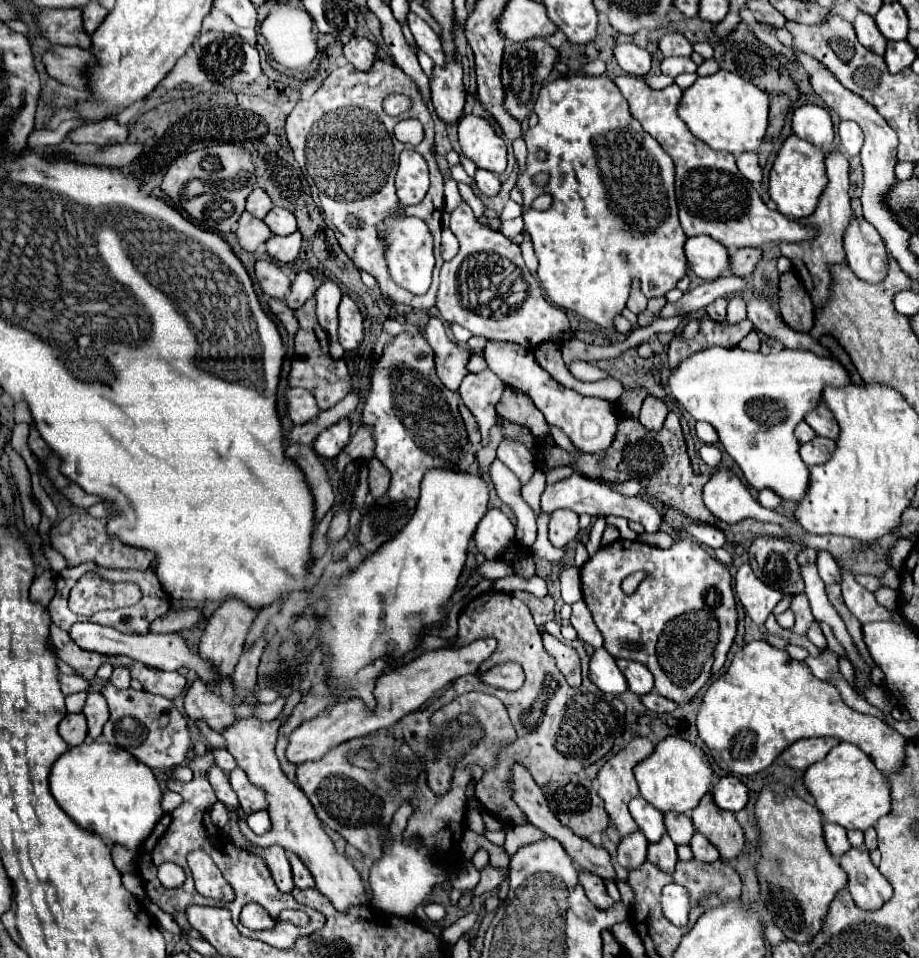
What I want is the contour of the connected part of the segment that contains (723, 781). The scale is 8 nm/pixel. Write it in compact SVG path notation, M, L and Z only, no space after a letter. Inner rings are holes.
M725 775L719 779L719 783L711 789L713 803L717 803L719 809L725 811L741 811L749 799L747 787L733 775Z

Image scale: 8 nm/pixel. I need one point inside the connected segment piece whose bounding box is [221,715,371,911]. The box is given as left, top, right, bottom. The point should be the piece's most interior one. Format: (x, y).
(251, 741)

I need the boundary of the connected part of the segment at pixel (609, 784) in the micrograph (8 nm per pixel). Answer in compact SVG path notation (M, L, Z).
M633 737L633 741L631 741L627 747L623 747L615 757L611 757L611 759L599 769L599 773L597 773L599 797L603 799L605 811L609 813L611 821L617 825L621 837L625 837L625 835L629 835L629 833L633 833L633 831L639 829L637 823L633 821L629 809L627 809L627 803L629 803L633 797L639 795L637 781L635 781L635 777L633 777L633 767L635 767L639 761L643 761L647 755L651 755L651 751L653 751L653 743L651 743L649 739L645 739L645 737Z

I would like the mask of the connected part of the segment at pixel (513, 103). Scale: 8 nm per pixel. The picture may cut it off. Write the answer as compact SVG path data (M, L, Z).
M531 39L525 43L505 45L503 67L501 67L501 79L503 79L503 89L505 89L505 103L503 105L507 107L507 113L513 119L517 119L519 123L523 119L527 119L527 115L533 111L539 89L541 89L543 81L547 79L547 75L551 73L555 57L557 57L557 49L549 47L543 39Z

